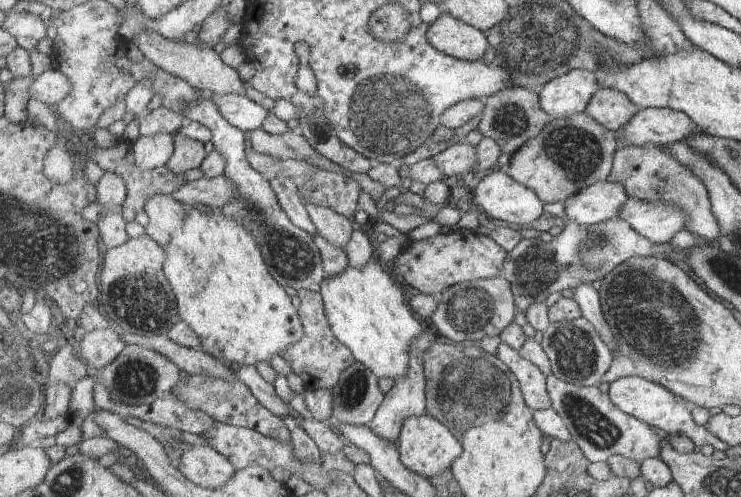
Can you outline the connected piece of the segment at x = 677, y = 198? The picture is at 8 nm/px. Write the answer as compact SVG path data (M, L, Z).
M621 145L615 152L611 176L606 181L623 184L630 198L641 198L650 202L656 202L658 198L662 202L681 206L687 212L685 230L702 243L714 243L722 233L718 220L711 211L706 184L689 166L685 166L683 162L675 159L667 147Z

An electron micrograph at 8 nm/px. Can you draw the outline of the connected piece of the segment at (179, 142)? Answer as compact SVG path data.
M179 132L174 134L174 139L174 154L166 167L176 174L183 174L194 168L201 169L209 154L205 148L206 144L193 138L189 139Z

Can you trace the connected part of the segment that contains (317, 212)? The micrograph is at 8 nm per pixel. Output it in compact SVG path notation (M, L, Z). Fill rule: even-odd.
M306 203L306 208L318 235L345 249L355 230L355 222L328 207Z

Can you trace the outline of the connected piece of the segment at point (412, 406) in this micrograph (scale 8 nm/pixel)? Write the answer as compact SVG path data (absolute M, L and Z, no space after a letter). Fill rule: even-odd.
M426 321L424 324L423 334L415 344L411 346L411 366L410 373L407 378L395 378L395 384L386 394L383 405L379 408L378 414L375 416L374 422L371 422L371 430L375 432L379 438L389 440L397 444L399 436L402 432L403 424L409 417L423 416L427 412L427 396L426 396L426 371L423 368L425 364L425 354L427 350L435 344L439 339L439 333L434 329L431 323Z

